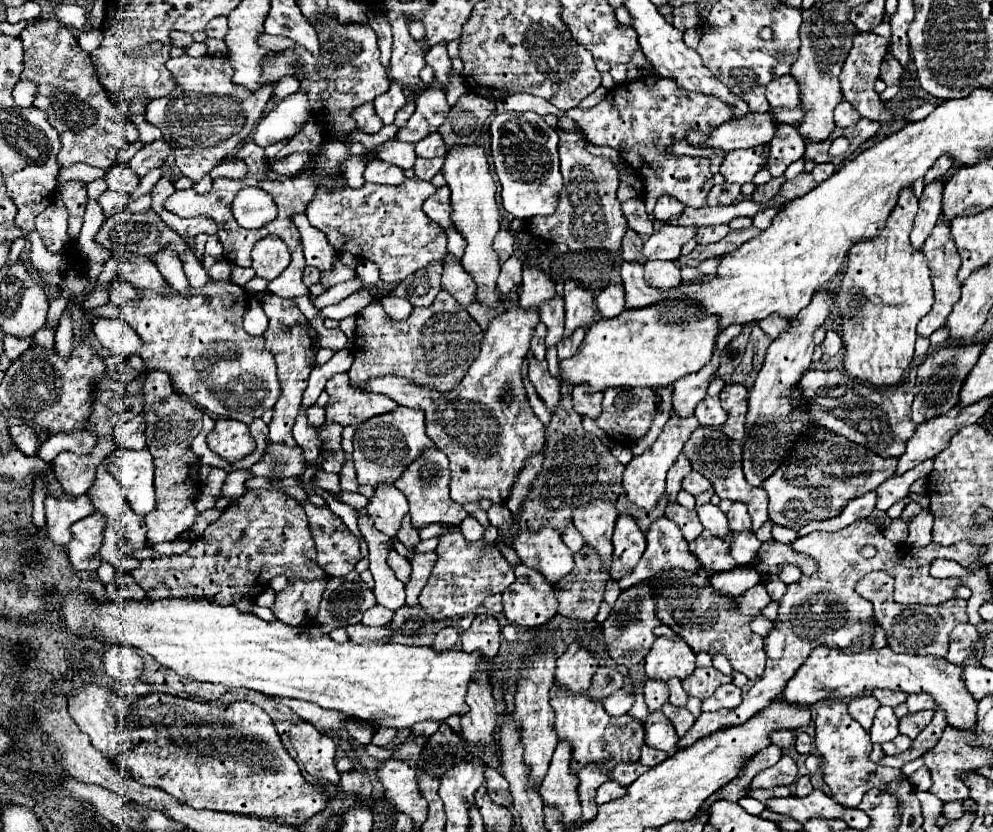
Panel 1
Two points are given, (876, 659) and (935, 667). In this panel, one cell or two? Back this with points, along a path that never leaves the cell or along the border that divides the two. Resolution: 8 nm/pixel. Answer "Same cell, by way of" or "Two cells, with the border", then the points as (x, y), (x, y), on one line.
Same cell, by way of (905, 661)

